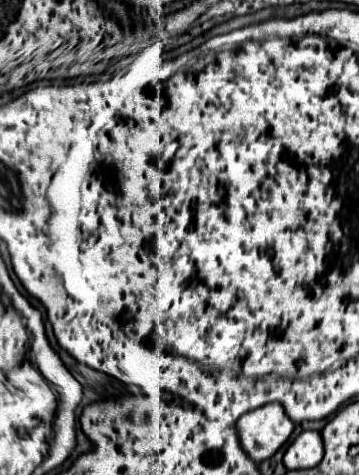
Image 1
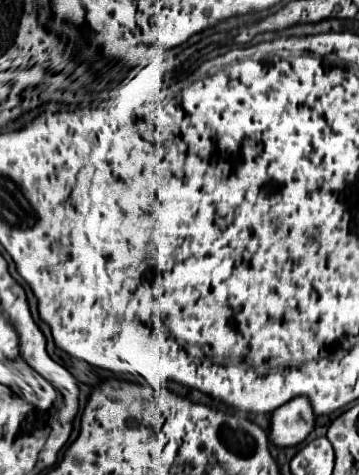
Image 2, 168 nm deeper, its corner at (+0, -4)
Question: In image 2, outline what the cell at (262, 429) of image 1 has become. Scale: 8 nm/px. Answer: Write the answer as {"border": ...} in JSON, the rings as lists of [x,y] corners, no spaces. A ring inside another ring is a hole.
{"border":[[[295,397],[273,413],[269,439],[277,447],[299,445],[315,429],[315,419],[311,401],[307,397]]]}

